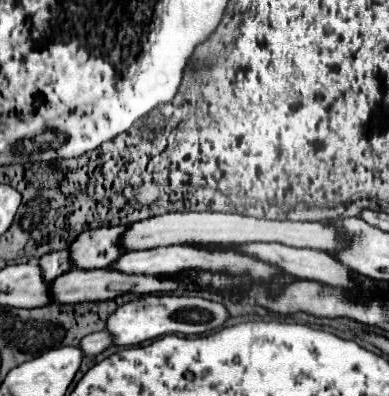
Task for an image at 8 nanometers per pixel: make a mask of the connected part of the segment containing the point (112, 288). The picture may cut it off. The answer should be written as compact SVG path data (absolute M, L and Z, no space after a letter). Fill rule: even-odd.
M71 268L71 272L65 272L59 276L59 280L51 280L51 302L55 304L77 304L77 302L89 302L89 300L107 300L115 298L121 292L157 292L157 290L175 290L175 288L185 288L185 290L195 290L191 284L185 282L175 282L175 280L159 280L157 276L131 276L131 274L121 274L111 268L103 270L77 270Z

